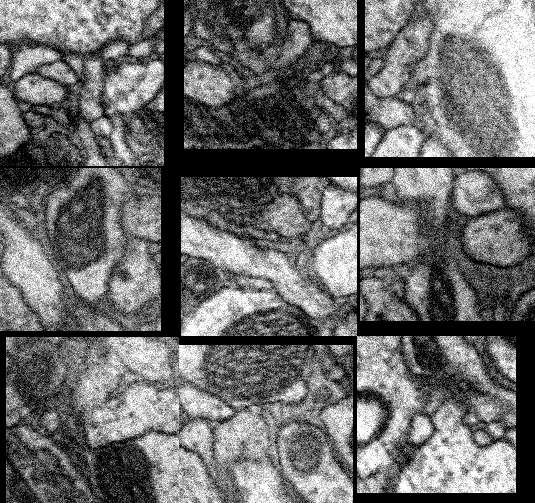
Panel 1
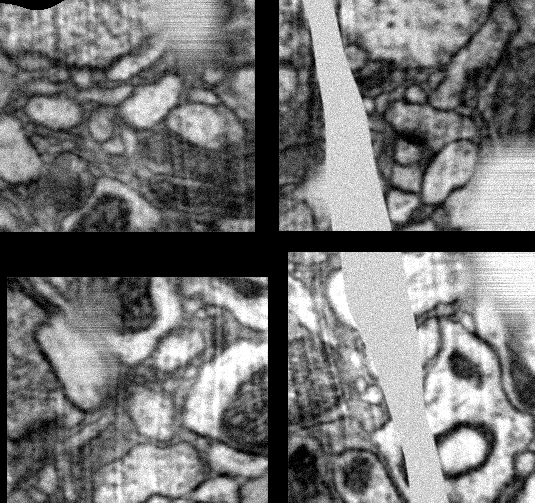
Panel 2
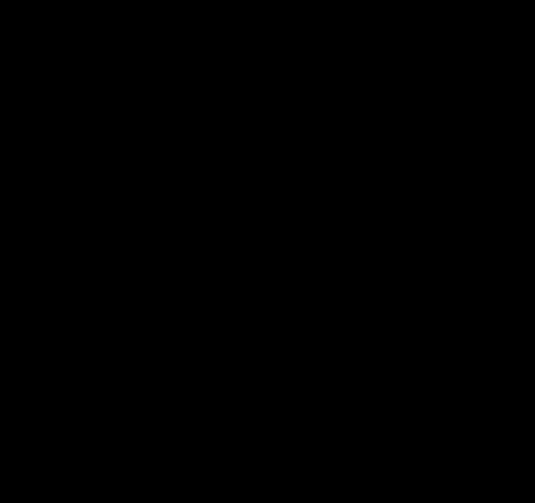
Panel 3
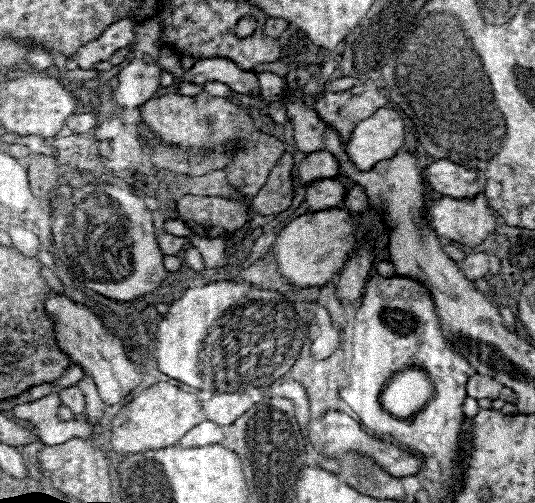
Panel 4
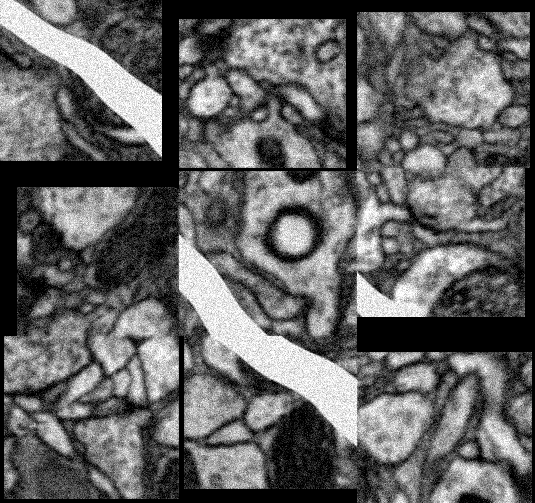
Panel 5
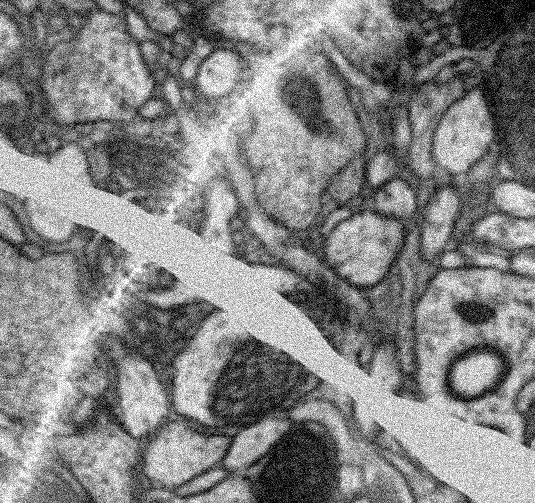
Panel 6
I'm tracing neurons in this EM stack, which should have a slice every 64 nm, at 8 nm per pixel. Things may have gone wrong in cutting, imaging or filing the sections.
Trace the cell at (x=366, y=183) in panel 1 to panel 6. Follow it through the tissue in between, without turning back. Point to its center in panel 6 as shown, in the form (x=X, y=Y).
(x=465, y=133)

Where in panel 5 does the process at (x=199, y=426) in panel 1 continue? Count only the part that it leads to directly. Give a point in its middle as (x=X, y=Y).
(x=236, y=432)

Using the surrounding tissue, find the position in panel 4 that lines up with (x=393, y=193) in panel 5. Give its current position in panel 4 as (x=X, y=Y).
(x=167, y=211)

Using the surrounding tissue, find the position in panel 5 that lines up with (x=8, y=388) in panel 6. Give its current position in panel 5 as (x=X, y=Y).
(x=10, y=363)

